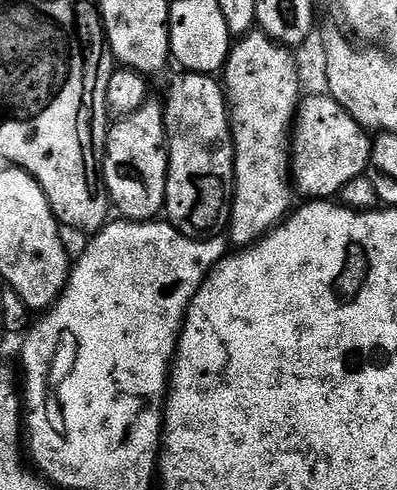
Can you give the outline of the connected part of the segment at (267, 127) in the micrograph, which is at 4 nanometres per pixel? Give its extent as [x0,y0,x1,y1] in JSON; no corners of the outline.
[221,33,300,249]

